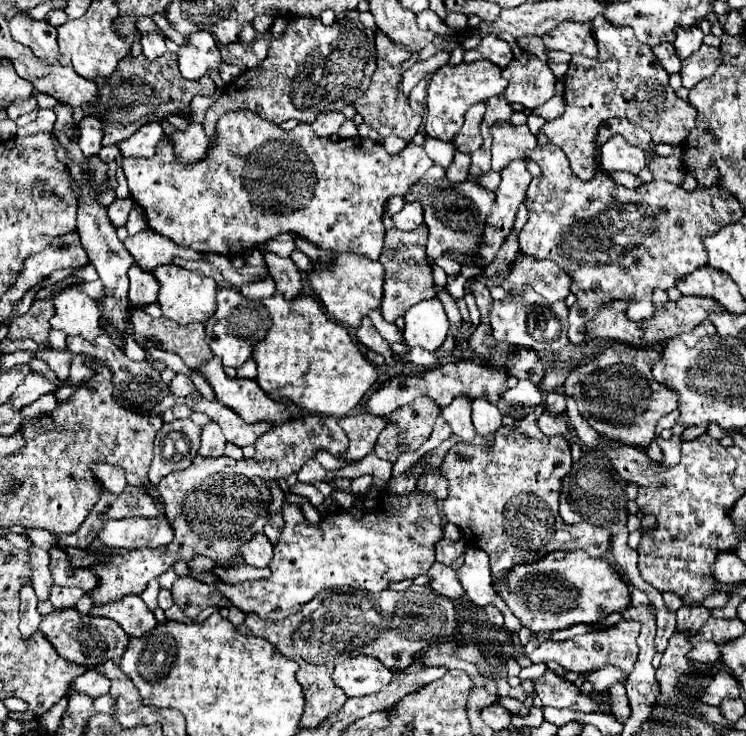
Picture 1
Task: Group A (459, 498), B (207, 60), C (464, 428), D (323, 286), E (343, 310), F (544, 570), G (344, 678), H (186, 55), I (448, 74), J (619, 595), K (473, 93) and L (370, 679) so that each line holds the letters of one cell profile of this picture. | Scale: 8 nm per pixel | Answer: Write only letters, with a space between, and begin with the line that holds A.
A
B H
C
D E
F J
G L
I K

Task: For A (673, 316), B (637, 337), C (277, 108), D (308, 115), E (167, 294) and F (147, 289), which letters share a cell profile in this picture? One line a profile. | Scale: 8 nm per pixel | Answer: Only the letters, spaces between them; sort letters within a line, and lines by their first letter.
A B
C D
E
F

